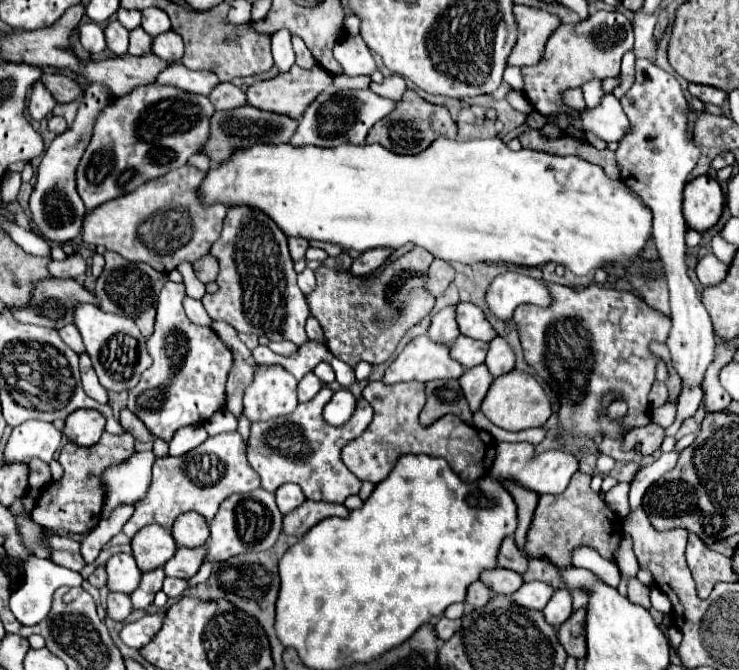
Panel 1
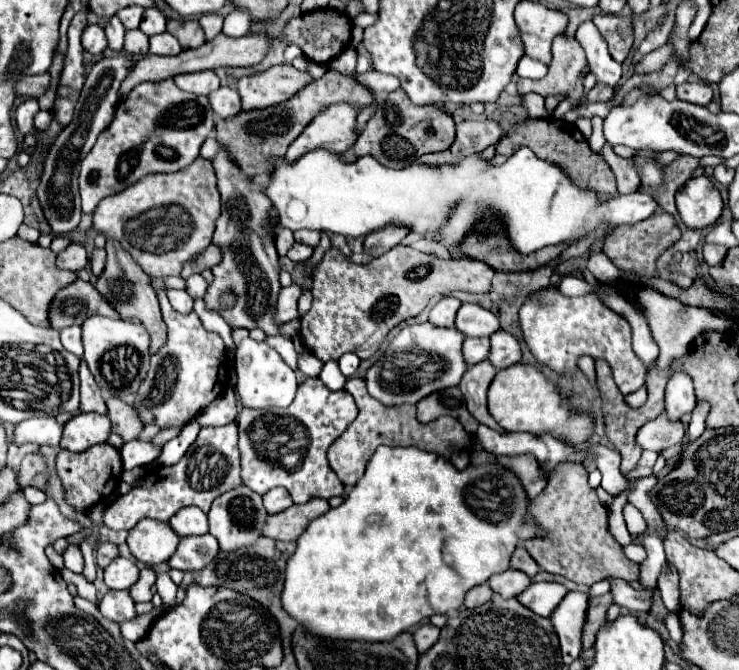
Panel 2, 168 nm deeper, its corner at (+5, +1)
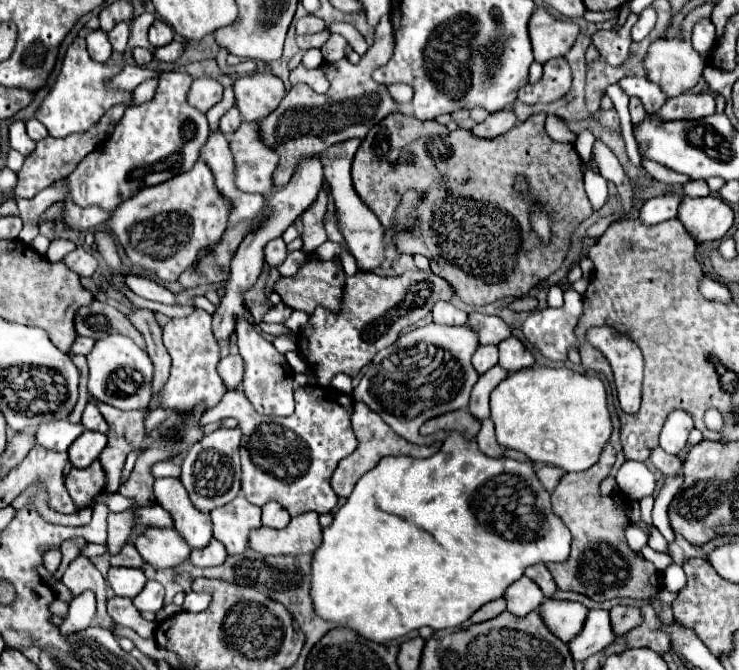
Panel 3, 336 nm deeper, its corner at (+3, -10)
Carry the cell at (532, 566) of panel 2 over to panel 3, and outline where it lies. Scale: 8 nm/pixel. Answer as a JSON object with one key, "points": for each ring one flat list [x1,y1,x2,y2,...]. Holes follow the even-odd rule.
{"points":[[531,565,531,567,525,569,525,575,529,579,533,579,541,587,541,591,545,593,545,597,551,597,555,593,555,589,557,589,555,581,553,581,551,573,545,569,545,565]]}

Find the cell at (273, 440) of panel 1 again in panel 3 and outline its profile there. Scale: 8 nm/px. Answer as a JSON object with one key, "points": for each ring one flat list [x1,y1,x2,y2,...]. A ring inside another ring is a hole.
{"points":[[305,385,295,391,297,395,297,409,289,417,279,419,267,419,265,415,259,415,251,403,247,403,247,397,241,391,227,391,225,397,217,407,211,409,211,423,213,417,235,417,239,421,239,429,243,431,241,439,241,491,253,505,265,505,271,499,281,503,291,517,297,517,307,511,317,513,329,513,337,509,339,497,335,491,331,491,329,479,337,467,337,463,351,455,357,447,357,439,351,427,351,401,347,401,347,395,335,391,333,387,321,387,321,385]]}

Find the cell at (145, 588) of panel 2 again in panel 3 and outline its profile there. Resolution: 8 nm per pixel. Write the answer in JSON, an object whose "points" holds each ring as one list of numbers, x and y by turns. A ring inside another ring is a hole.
{"points":[[147,581,143,591,133,599,133,605,143,613,143,611,153,611,157,613,163,607,163,587,157,581]]}

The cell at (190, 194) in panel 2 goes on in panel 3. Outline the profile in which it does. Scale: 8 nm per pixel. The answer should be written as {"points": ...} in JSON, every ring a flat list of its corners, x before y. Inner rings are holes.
{"points":[[197,161,185,175,177,175,155,187,143,187,139,195,133,195,111,211,105,225,123,245,133,267,155,273,163,283,173,283,195,263,199,251,223,237,229,211,231,205,219,195,211,169,203,161]]}

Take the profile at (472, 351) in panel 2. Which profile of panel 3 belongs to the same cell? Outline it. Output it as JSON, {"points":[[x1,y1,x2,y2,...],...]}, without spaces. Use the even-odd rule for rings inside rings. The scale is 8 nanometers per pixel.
{"points":[[485,345,485,347,477,347,477,351,473,353,473,367,475,371,481,375,487,369,491,369,493,365,497,365,497,347,495,345]]}

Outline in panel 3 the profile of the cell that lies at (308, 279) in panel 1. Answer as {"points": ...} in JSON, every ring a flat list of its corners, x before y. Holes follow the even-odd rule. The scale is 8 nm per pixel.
{"points":[[279,303,275,307,271,307,265,315,263,315,263,321,265,323,285,323,289,317,291,317,291,311,289,307,285,307,285,303]]}

